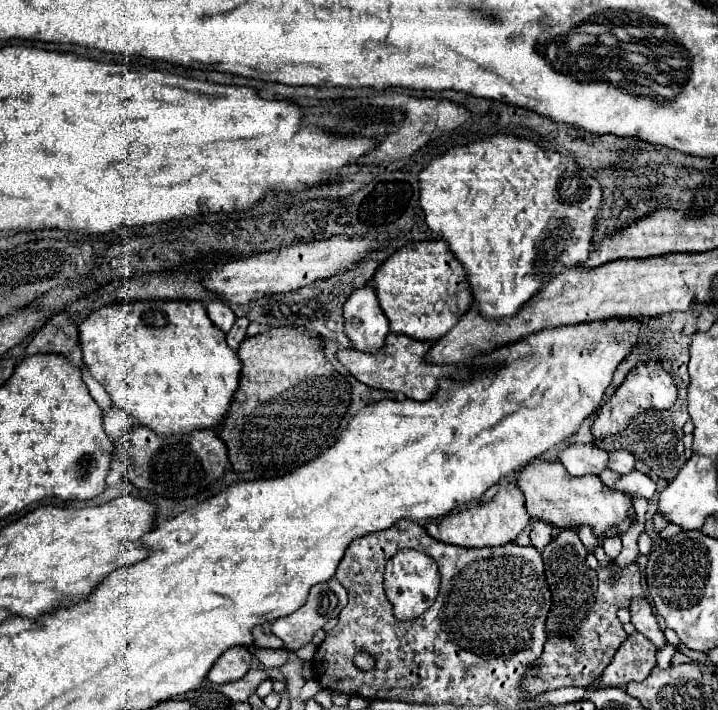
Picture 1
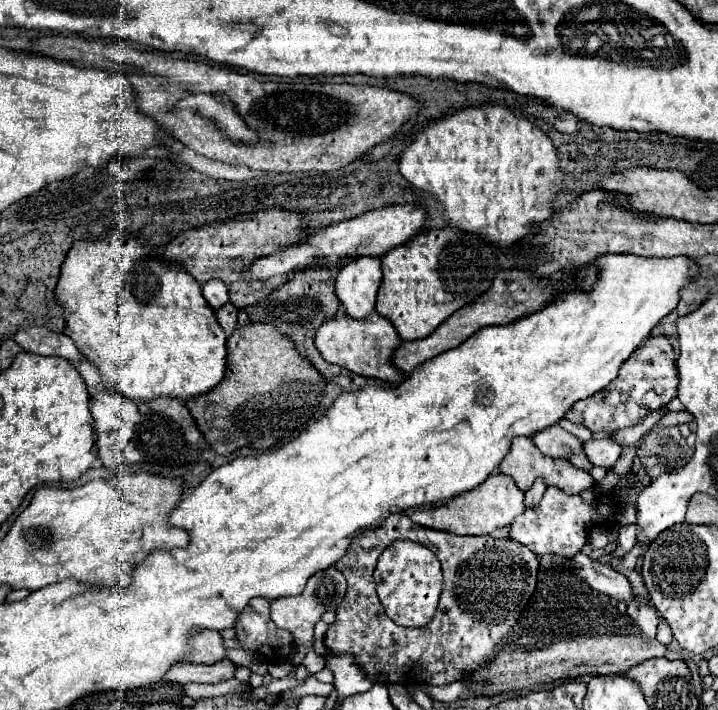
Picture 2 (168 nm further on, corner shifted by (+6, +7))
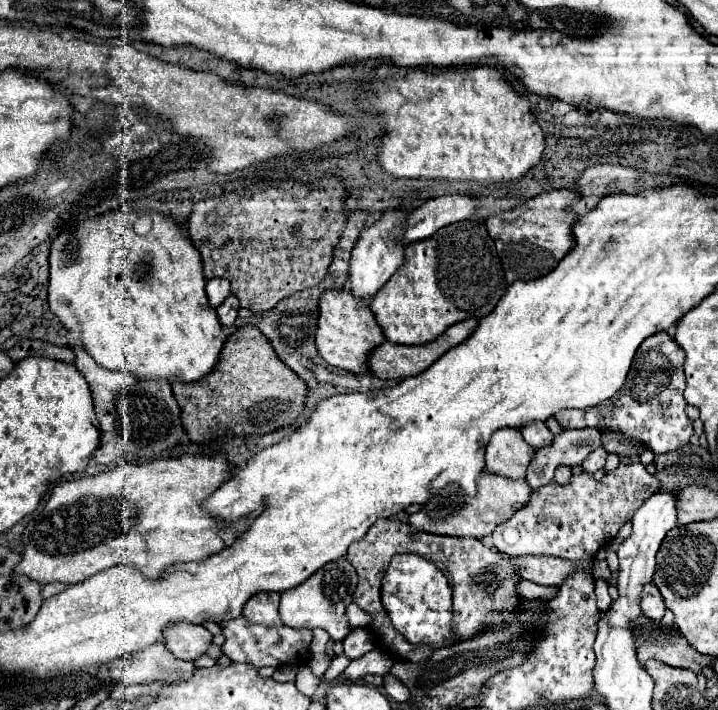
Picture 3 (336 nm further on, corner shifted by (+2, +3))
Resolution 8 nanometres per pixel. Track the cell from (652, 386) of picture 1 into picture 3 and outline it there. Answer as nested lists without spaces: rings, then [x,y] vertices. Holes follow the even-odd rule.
[[[666,331],[654,333],[638,347],[624,389],[620,389],[616,397],[600,403],[596,409],[564,409],[554,417],[562,429],[596,427],[602,433],[620,431],[644,443],[654,453],[668,453],[680,449],[688,445],[688,439],[694,433],[692,421],[684,413],[684,359],[684,349],[676,345],[676,341]]]

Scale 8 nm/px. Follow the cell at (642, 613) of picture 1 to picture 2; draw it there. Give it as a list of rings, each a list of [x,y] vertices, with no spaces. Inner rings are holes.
[[[578,553],[572,557],[570,567],[578,577],[588,581],[590,587],[596,589],[598,593],[604,593],[614,601],[624,601],[626,605],[634,599],[630,581],[622,573],[614,571],[608,563],[598,563],[596,559],[590,559],[588,555]]]

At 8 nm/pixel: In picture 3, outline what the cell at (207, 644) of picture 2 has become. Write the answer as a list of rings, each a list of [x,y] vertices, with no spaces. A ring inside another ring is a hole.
[[[170,621],[164,629],[164,645],[178,659],[194,661],[212,645],[212,633],[188,621]]]

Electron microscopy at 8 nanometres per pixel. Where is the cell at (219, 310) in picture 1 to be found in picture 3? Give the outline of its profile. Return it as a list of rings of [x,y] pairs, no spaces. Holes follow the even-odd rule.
[[[224,277],[208,279],[208,283],[206,283],[206,295],[208,295],[210,305],[212,305],[212,307],[218,307],[218,305],[230,295],[228,279],[224,279]]]

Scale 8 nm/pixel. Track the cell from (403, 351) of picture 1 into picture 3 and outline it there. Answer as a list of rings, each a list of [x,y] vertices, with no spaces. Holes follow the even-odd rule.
[[[326,289],[320,295],[318,305],[318,329],[316,329],[316,349],[334,367],[362,375],[368,373],[366,359],[370,349],[384,343],[384,335],[376,317],[370,309],[370,297],[356,297],[348,289]]]

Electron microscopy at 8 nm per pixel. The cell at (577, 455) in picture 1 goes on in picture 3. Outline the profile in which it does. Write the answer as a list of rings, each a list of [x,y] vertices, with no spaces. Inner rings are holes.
[[[532,421],[528,425],[520,427],[520,433],[524,437],[524,441],[532,447],[540,447],[540,445],[548,445],[548,441],[554,437],[548,427],[542,421]]]

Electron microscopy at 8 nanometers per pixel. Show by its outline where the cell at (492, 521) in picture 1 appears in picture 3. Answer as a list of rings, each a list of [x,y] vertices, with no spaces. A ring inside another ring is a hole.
[[[484,471],[478,477],[478,491],[474,497],[466,495],[464,489],[460,489],[458,483],[446,485],[440,493],[432,495],[418,513],[410,515],[408,523],[416,527],[418,531],[432,533],[432,535],[448,535],[448,537],[474,537],[482,539],[492,533],[500,521],[506,521],[516,513],[516,509],[524,507],[528,503],[532,489],[526,479],[508,479],[500,475],[492,475]]]

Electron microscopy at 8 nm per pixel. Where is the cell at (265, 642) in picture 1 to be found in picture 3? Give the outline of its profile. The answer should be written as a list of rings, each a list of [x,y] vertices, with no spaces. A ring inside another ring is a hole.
[[[256,593],[256,597],[250,597],[242,609],[242,615],[236,619],[220,621],[220,631],[226,637],[222,645],[222,653],[234,661],[234,663],[250,663],[260,667],[272,665],[306,665],[310,659],[310,641],[312,631],[308,629],[292,629],[282,623],[278,613],[280,593]]]

